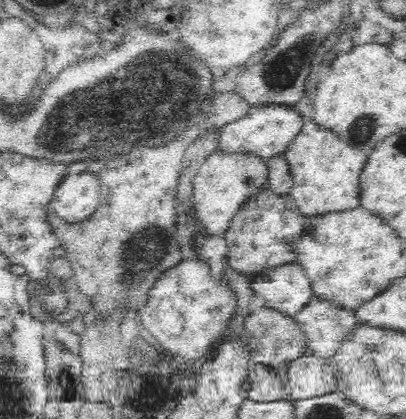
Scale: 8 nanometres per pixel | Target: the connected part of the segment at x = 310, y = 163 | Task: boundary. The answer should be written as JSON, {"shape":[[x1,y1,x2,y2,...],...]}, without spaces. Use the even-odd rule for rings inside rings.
{"shape":[[314,121,302,124,300,133,288,144,282,154,294,177,292,197,306,215,322,215,330,211,352,209,360,205,360,173,366,163,362,149,342,141,330,129,322,129]]}

